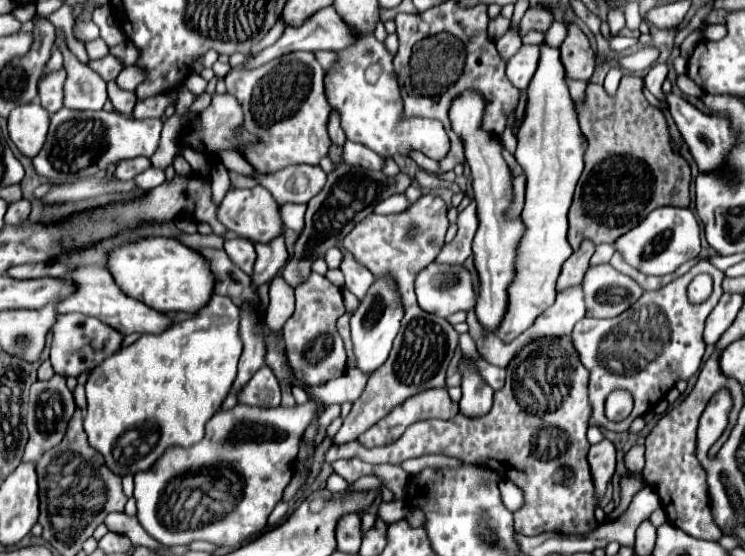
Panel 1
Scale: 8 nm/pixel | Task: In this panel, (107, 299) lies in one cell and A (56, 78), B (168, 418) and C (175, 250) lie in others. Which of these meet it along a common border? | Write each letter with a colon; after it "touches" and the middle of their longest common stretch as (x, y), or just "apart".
A: apart
B: touches (157, 333)
C: touches (130, 295)

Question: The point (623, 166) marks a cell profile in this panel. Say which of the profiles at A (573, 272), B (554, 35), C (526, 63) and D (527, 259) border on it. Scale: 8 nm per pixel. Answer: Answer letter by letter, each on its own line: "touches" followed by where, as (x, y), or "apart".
A: touches (584, 241)
B: apart
C: apart
D: touches (578, 179)

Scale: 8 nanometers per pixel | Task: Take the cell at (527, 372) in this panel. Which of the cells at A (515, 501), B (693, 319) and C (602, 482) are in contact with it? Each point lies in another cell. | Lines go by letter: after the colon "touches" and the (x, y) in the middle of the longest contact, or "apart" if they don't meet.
A: touches (521, 491)
B: touches (588, 377)
C: touches (590, 475)

